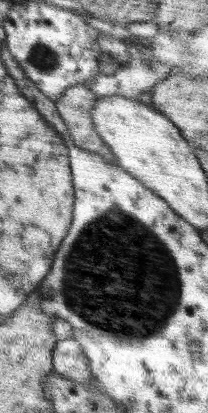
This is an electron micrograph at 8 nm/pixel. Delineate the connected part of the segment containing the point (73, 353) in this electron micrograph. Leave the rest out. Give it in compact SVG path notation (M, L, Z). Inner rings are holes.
M61 339L56 342L53 348L53 370L57 375L83 386L94 382L89 371L89 361L77 339Z

